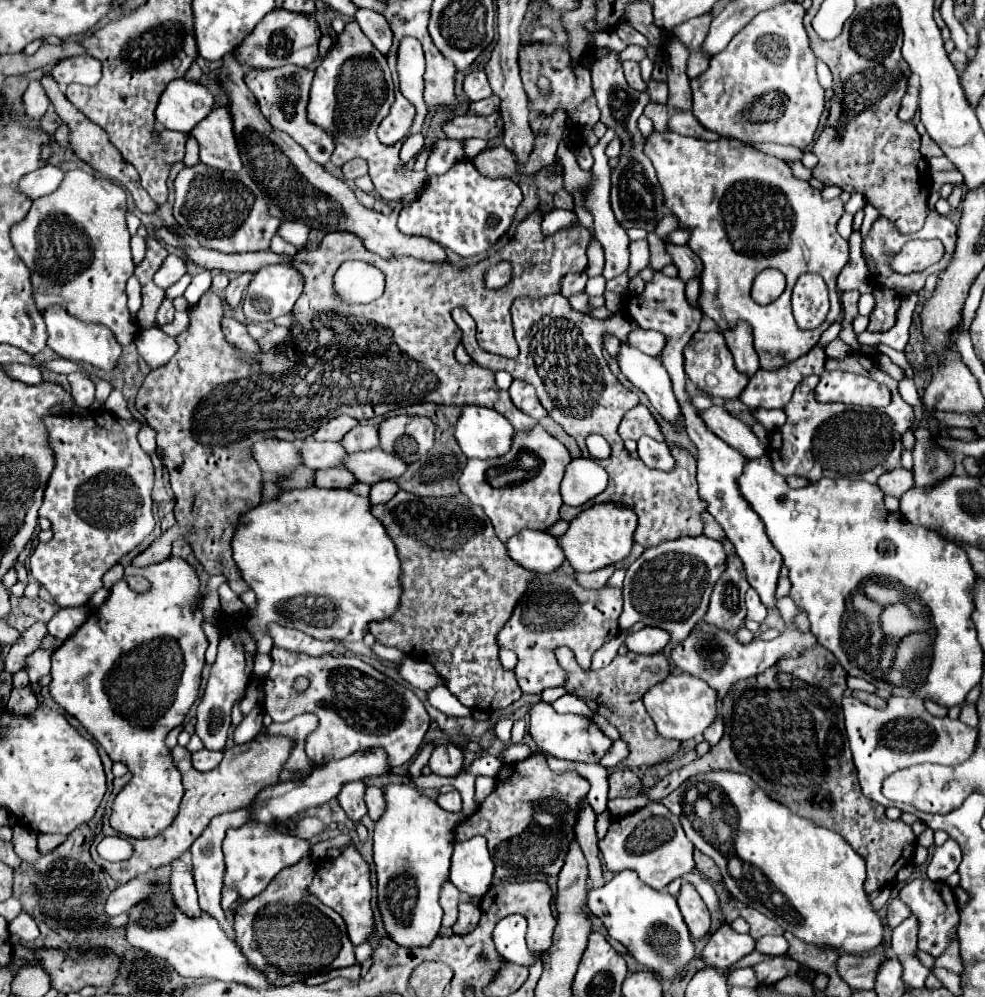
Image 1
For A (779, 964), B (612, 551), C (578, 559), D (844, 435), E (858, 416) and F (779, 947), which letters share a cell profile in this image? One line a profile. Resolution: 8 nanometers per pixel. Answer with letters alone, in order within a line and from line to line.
A
B C
D E
F

